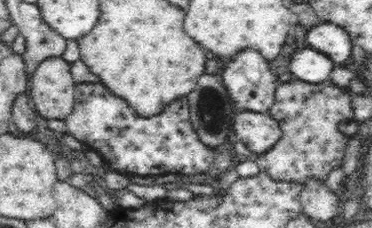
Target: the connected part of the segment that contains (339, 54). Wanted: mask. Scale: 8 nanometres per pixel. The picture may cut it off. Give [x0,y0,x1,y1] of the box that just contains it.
[307,22,353,64]

